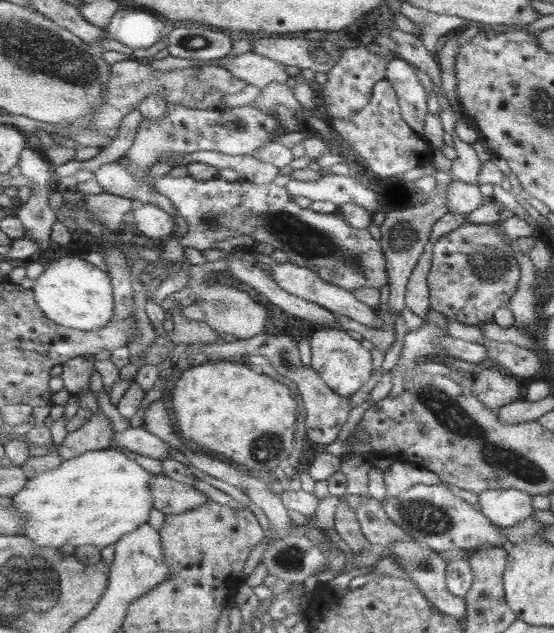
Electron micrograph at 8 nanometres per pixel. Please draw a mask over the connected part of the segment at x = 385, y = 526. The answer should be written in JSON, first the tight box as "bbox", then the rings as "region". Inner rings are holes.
{"bbox":[356,495,412,546],"region":[[[367,495],[356,509],[356,516],[369,543],[389,546],[394,541],[410,541],[412,537],[401,529],[384,510],[382,501]]]}

